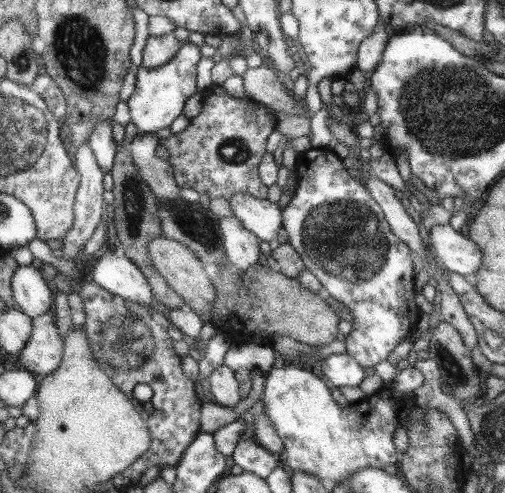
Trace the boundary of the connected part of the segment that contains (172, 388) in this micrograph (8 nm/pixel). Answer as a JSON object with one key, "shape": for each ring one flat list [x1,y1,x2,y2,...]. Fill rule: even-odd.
{"shape":[[85,278,85,284,80,288,78,294,85,305,85,314,87,314,84,324,85,334,89,338,89,344,97,352,100,368,110,376,115,386,119,386,131,398,133,406,147,422,148,430,152,436,152,448,145,453,145,456,149,458,149,464,157,464,159,468,177,468,185,454,185,449,189,448,189,445,193,444,199,435,201,402,197,400,193,382,185,376,185,372,181,368,181,357,173,350,173,340,169,338,171,324,165,320,165,316,155,312,154,306,135,304,131,300,110,294,88,278],[139,383,147,383,152,387,153,396,150,402,153,404,153,412,145,411,143,404,132,395,133,388]]}

